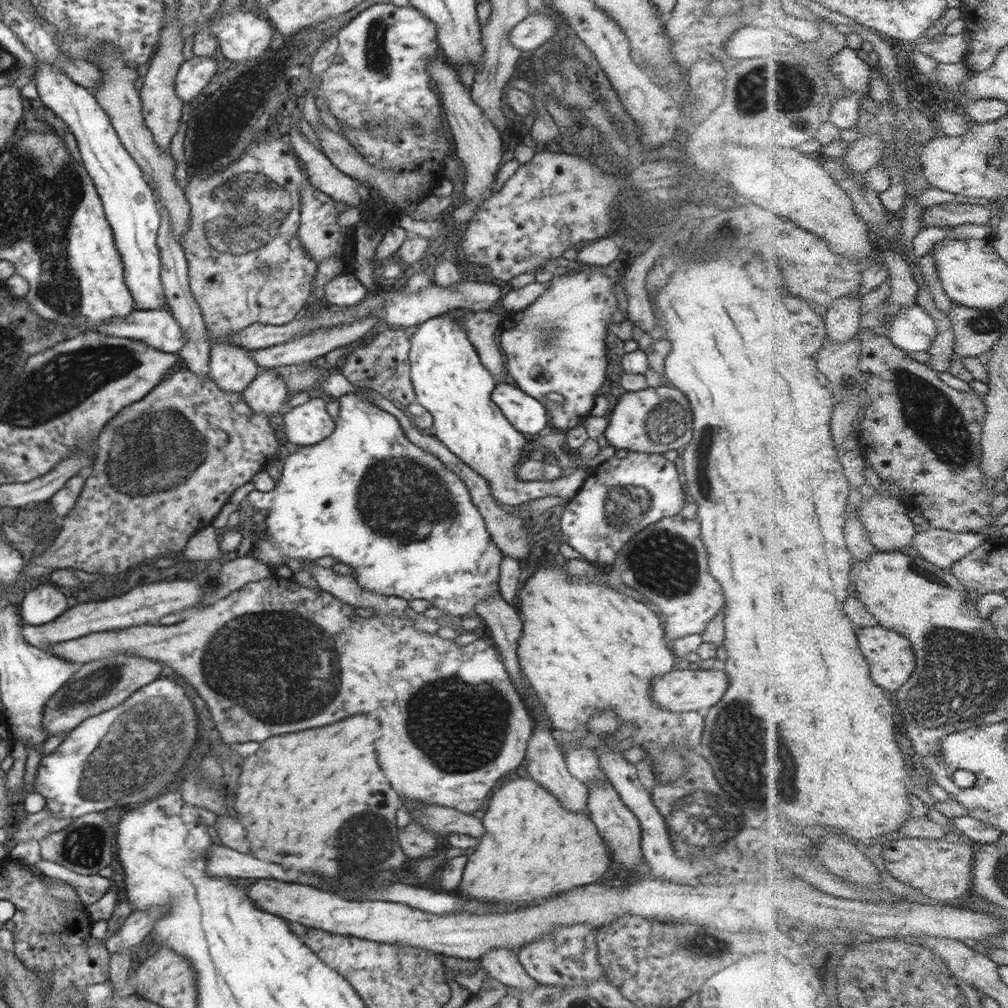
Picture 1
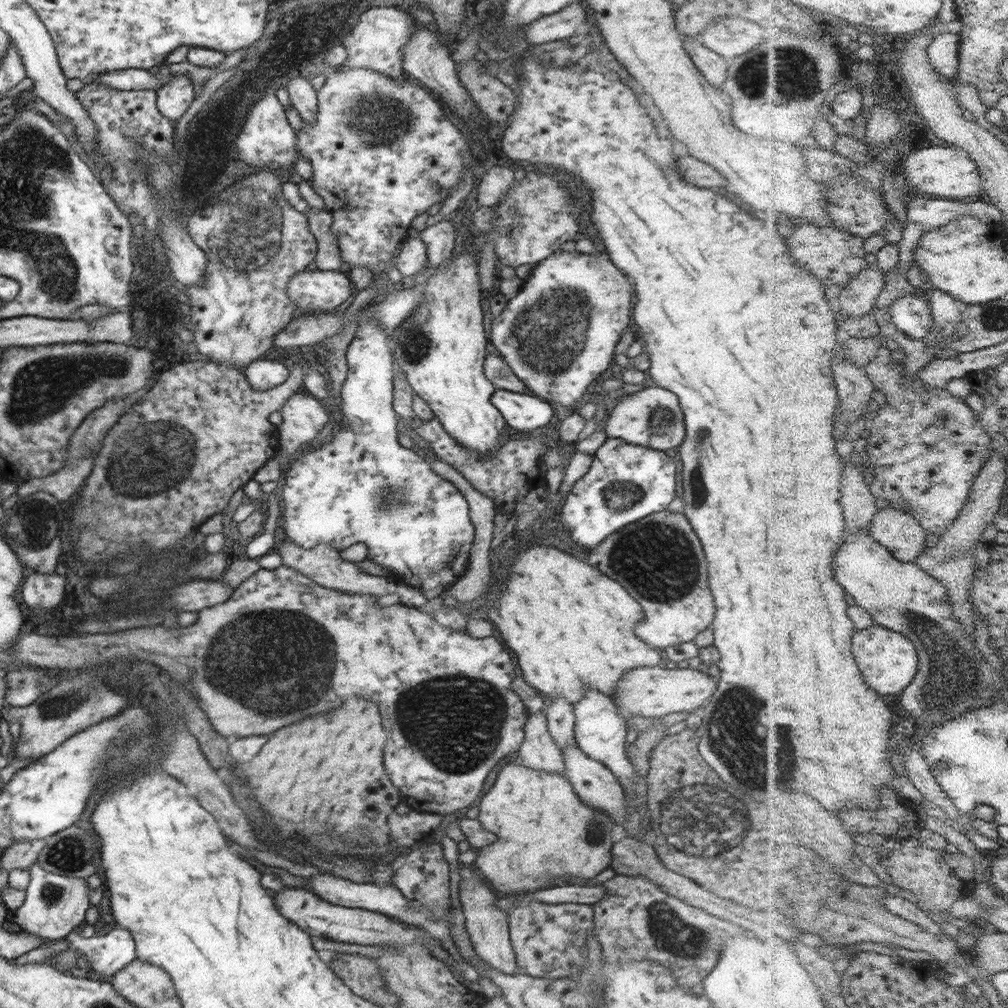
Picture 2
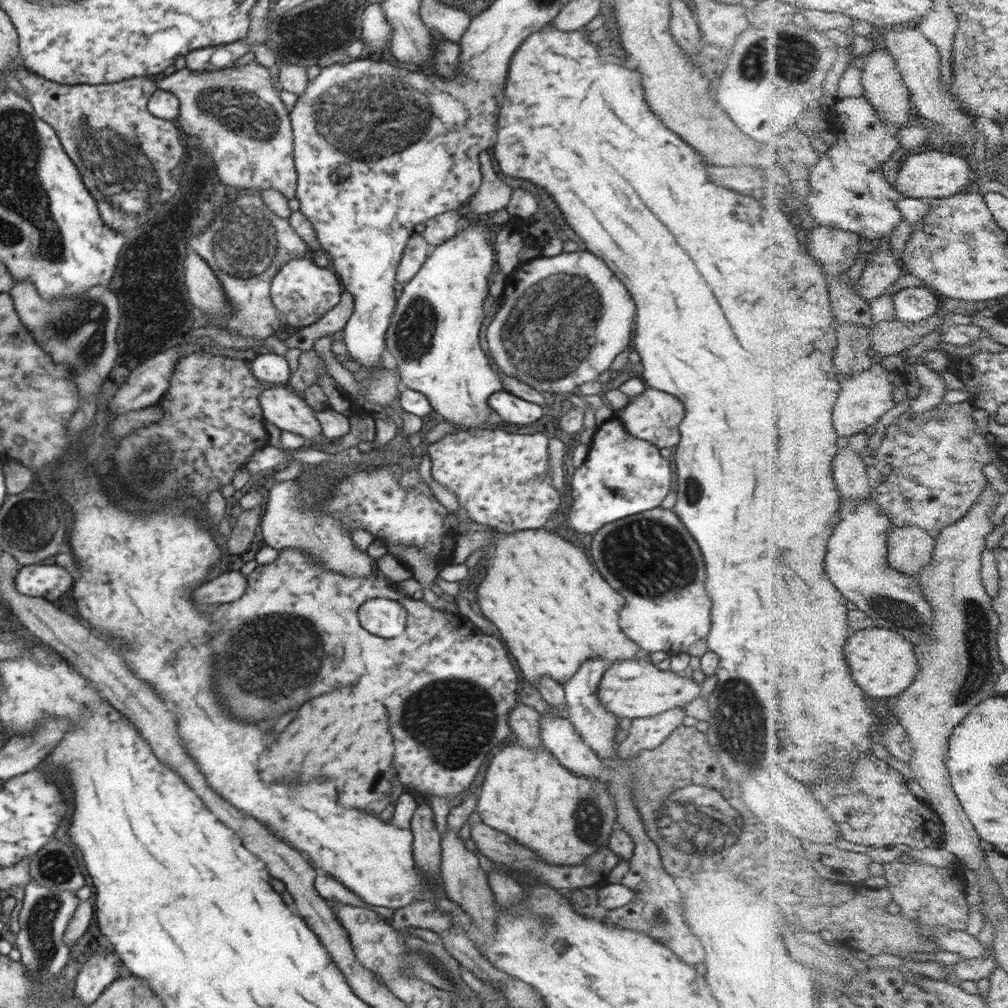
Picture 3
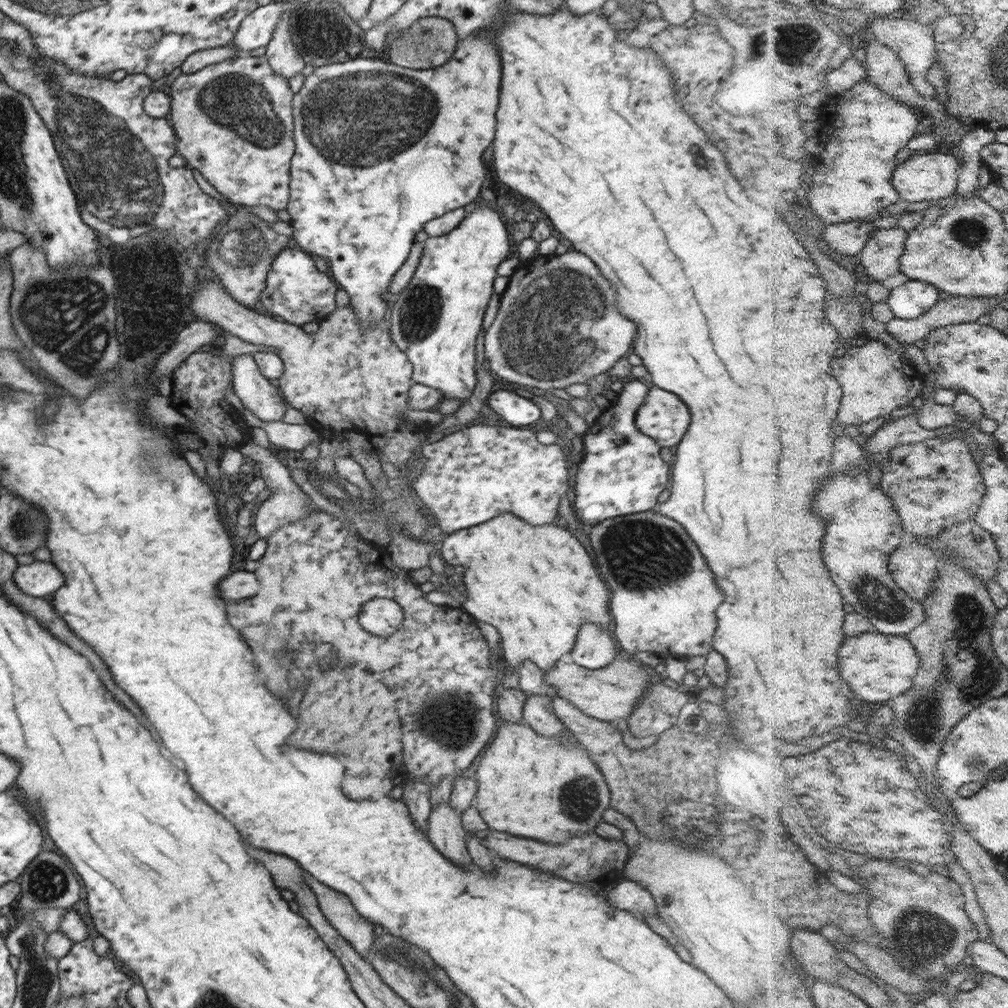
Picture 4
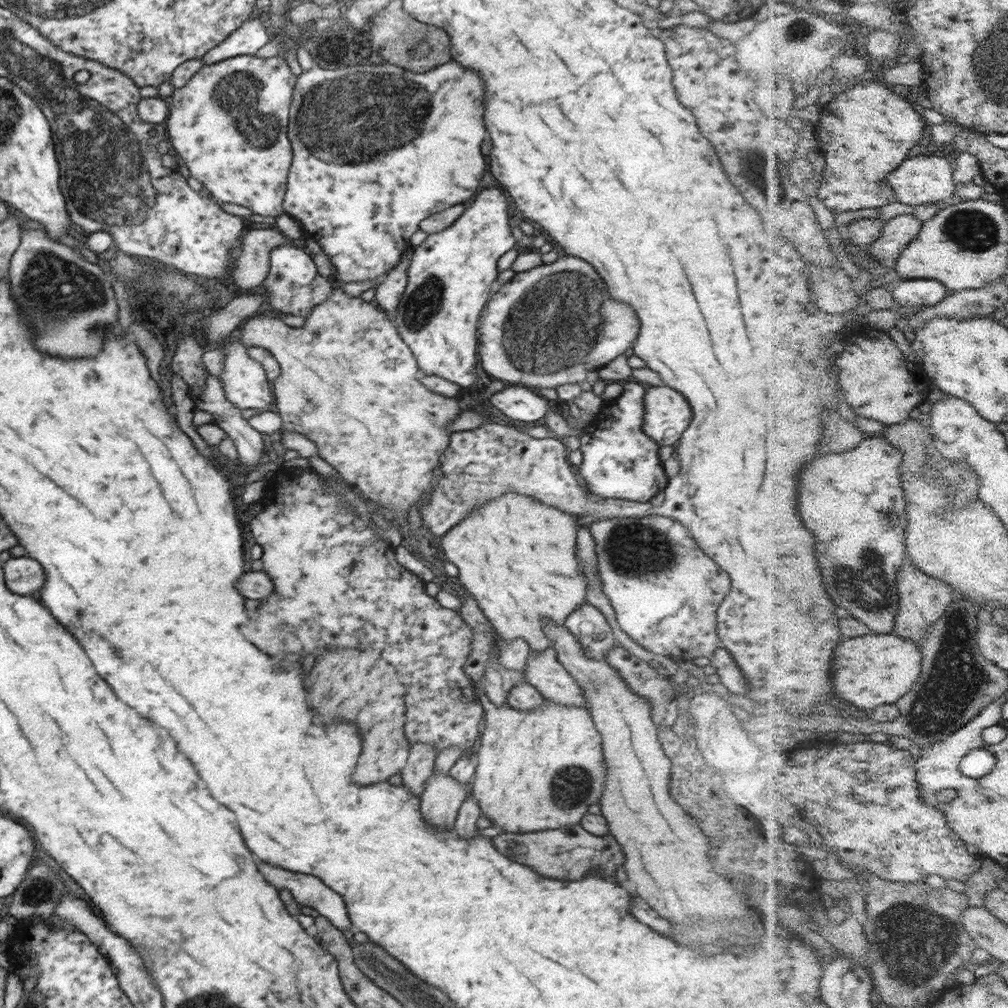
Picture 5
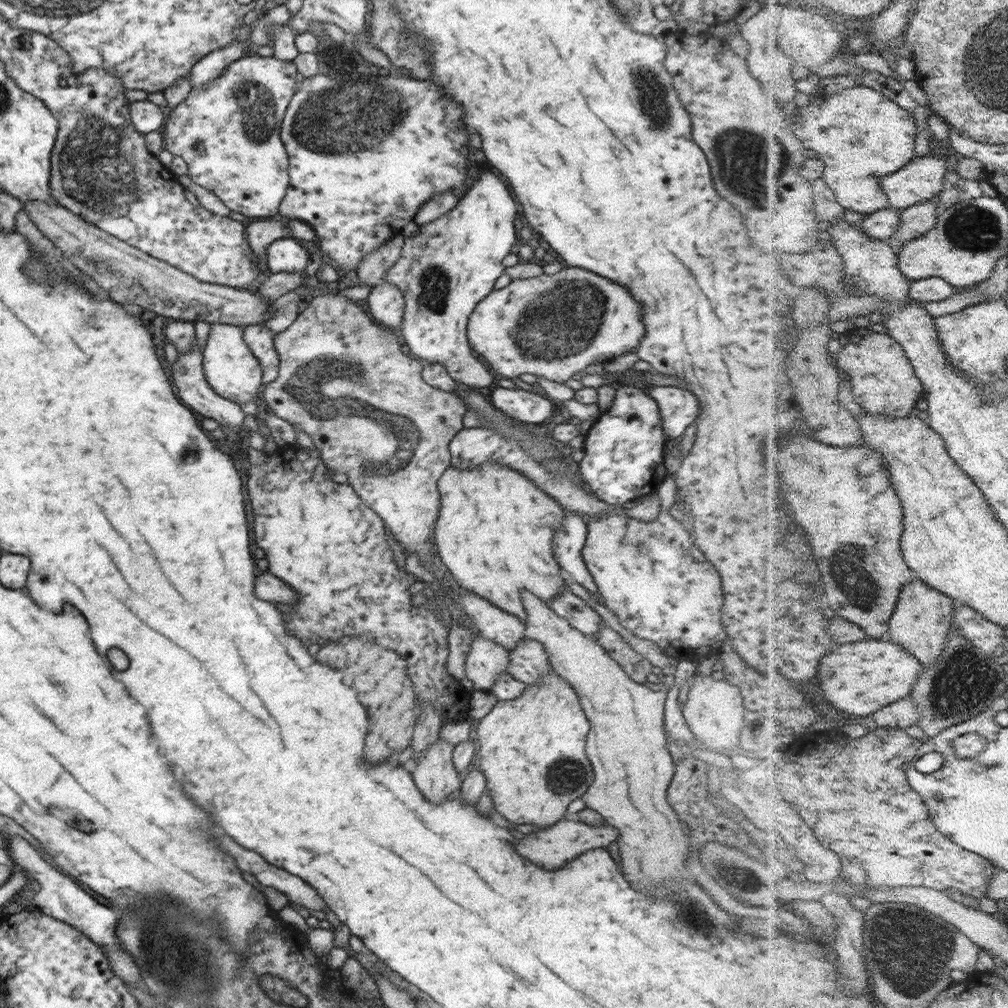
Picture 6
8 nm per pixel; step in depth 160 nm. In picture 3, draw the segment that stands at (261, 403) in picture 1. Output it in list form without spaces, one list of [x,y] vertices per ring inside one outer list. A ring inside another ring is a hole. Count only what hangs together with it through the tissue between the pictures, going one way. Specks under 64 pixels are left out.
[[[273,351],[258,354],[249,364],[252,374],[259,381],[274,383],[283,386],[288,382],[293,363],[284,355],[278,355]]]

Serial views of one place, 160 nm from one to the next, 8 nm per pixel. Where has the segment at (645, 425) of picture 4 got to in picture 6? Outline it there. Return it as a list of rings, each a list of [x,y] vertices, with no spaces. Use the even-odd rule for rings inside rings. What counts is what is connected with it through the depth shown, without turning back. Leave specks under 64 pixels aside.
[[[654,386],[646,390],[660,411],[661,432],[668,441],[684,435],[699,416],[700,406],[692,392],[676,386]]]

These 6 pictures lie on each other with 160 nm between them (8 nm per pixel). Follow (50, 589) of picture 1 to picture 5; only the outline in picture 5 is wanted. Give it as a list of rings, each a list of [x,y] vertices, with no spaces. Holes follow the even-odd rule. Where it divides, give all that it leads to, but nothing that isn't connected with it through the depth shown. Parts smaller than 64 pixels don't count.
[[[10,557],[3,566],[5,585],[19,595],[40,590],[45,581],[42,565],[30,557]]]

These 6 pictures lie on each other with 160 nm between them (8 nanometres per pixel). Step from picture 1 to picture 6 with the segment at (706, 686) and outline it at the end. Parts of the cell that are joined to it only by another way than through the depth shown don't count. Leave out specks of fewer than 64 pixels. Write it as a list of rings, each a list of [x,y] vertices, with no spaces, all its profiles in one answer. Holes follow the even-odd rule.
[[[521,638],[509,652],[508,672],[525,685],[542,680],[542,676],[554,673],[549,665],[543,644],[537,640]]]

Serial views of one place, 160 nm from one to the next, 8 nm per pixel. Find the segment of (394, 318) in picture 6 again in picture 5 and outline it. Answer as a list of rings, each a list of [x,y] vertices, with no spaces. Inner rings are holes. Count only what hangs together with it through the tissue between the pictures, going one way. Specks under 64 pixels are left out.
[[[412,255],[406,260],[400,261],[394,268],[383,277],[383,280],[375,287],[374,302],[378,302],[378,308],[384,310],[386,313],[392,313],[396,310],[397,306],[401,302],[403,292],[407,289],[408,282],[408,266],[410,266],[410,259]]]

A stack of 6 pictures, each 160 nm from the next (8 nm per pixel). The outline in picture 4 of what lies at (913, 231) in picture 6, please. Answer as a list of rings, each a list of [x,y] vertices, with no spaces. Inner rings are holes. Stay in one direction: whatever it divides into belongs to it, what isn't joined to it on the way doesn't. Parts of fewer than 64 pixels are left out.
[[[896,226],[893,229],[879,229],[869,240],[860,255],[866,272],[873,282],[884,282],[896,272],[902,272],[901,258],[907,249],[910,231]]]

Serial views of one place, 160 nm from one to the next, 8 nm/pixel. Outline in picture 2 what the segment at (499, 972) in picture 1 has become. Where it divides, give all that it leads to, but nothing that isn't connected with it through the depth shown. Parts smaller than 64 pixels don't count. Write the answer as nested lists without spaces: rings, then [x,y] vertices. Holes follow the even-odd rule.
[[[458,863],[458,872],[460,873],[460,890],[458,890],[458,894],[464,911],[465,929],[470,935],[470,941],[475,953],[489,967],[514,975],[517,960],[510,941],[508,915],[504,914],[496,906],[498,898],[501,896],[486,886],[486,882],[482,880],[481,873],[474,868],[474,864]]]

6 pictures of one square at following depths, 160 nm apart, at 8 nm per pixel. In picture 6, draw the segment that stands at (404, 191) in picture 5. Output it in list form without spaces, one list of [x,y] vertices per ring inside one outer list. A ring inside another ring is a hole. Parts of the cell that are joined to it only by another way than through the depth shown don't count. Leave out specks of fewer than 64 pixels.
[[[391,72],[389,75],[364,75],[362,78],[359,79],[358,84],[338,84],[338,80],[330,80],[330,76],[325,76],[321,74],[316,74],[311,76],[310,78],[300,78],[298,81],[298,85],[296,86],[295,93],[285,110],[285,115],[283,116],[282,126],[280,127],[280,140],[282,144],[285,146],[286,152],[289,156],[289,187],[280,204],[279,208],[279,217],[284,220],[294,219],[305,222],[309,224],[317,234],[317,238],[315,244],[321,248],[321,253],[324,255],[325,258],[330,258],[336,260],[336,262],[340,265],[340,268],[344,270],[357,270],[360,261],[372,251],[379,249],[382,245],[385,245],[394,234],[398,234],[400,230],[402,230],[402,226],[404,224],[408,224],[412,218],[414,218],[414,214],[418,212],[418,206],[422,206],[424,204],[424,200],[428,202],[428,198],[430,196],[434,196],[434,194],[438,194],[438,192],[442,192],[442,190],[446,190],[446,186],[448,186],[448,190],[450,192],[456,192],[456,194],[462,194],[464,190],[456,190],[456,188],[460,188],[466,180],[468,180],[468,146],[466,146],[466,134],[462,132],[464,128],[468,130],[468,126],[464,126],[463,122],[463,108],[459,106],[459,102],[455,102],[453,100],[453,96],[447,96],[443,91],[443,88],[439,86],[439,84],[434,84],[431,80],[421,80],[417,81],[416,79],[410,77],[398,77],[398,75],[394,72]]]

